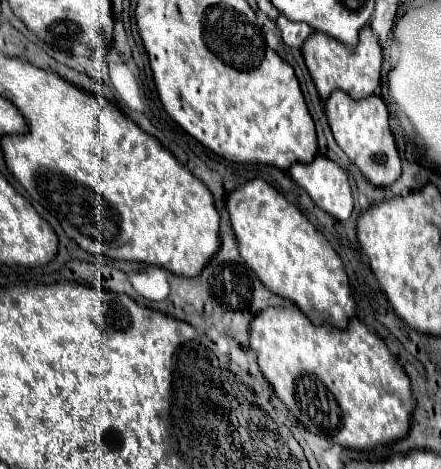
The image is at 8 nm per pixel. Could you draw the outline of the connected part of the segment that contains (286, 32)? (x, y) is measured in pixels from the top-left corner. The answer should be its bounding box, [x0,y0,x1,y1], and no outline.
[277,16,313,48]

